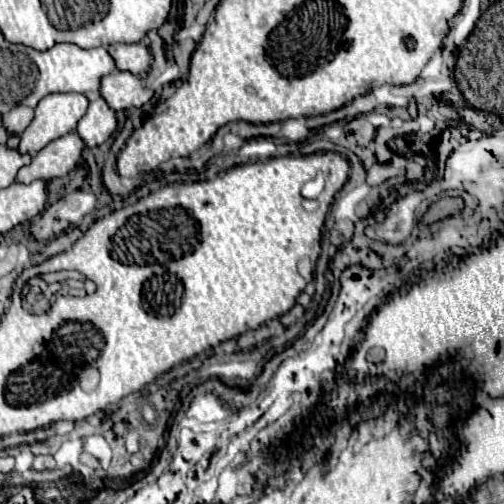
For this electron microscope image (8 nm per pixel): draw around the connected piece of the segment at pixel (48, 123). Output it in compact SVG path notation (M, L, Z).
M48 94L36 106L34 122L24 130L18 146L20 154L36 154L52 140L70 134L76 122L86 114L88 100L84 94Z

